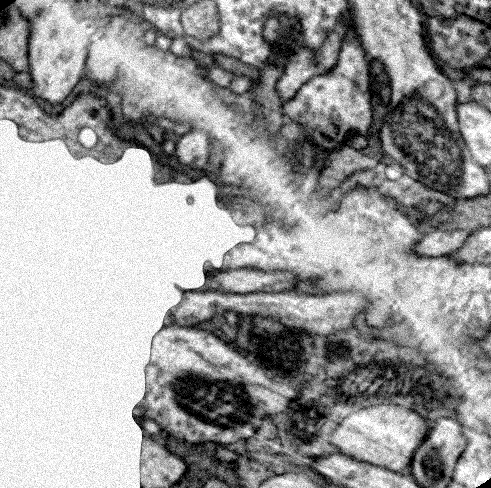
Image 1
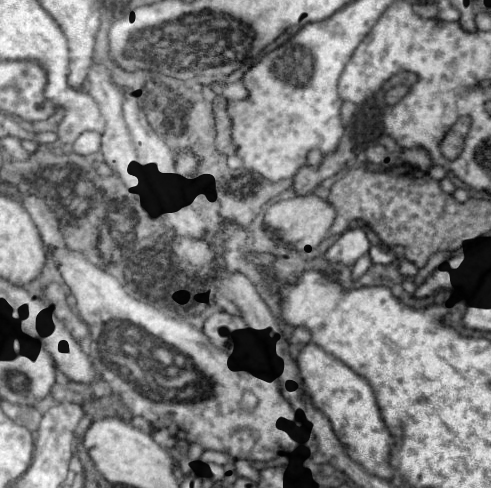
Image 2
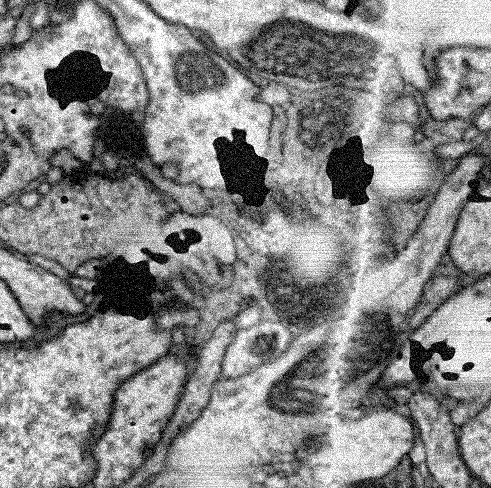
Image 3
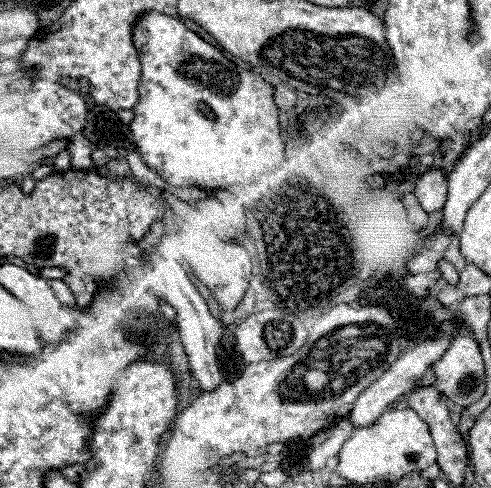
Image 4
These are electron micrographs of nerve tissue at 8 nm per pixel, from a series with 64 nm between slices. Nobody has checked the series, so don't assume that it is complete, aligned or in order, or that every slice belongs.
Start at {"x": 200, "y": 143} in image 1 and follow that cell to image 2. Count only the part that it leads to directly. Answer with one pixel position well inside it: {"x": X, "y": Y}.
{"x": 348, "y": 248}

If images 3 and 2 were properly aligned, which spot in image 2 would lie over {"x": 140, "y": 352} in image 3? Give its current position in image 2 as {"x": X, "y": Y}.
{"x": 349, "y": 345}

